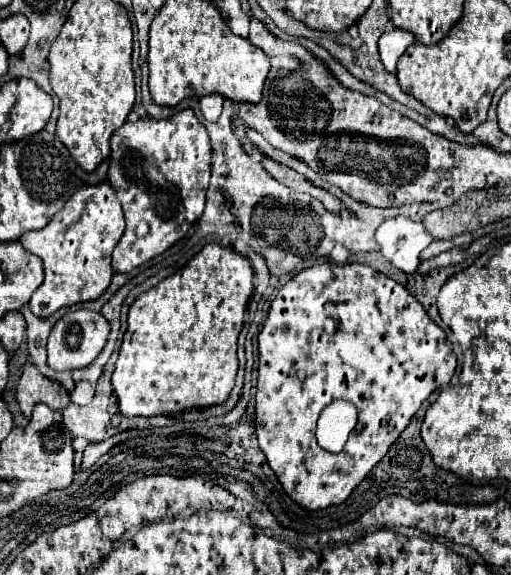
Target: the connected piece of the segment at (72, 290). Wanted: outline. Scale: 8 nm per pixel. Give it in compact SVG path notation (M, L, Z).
M108 182L78 188L66 206L42 230L22 234L22 246L44 262L44 282L32 294L28 306L40 318L52 316L62 306L90 302L104 294L114 274L110 256L124 234L122 206Z

